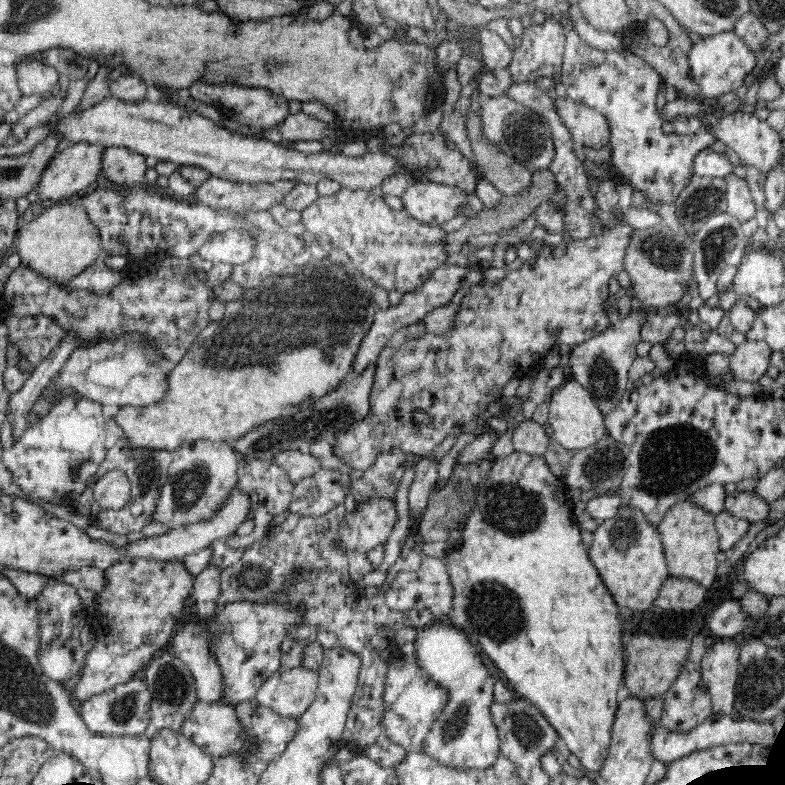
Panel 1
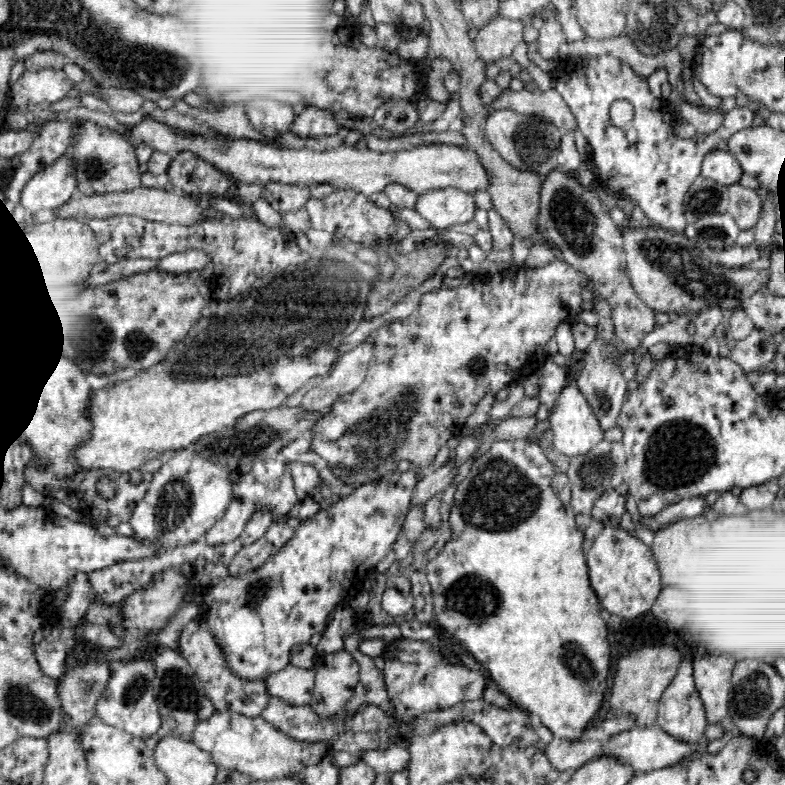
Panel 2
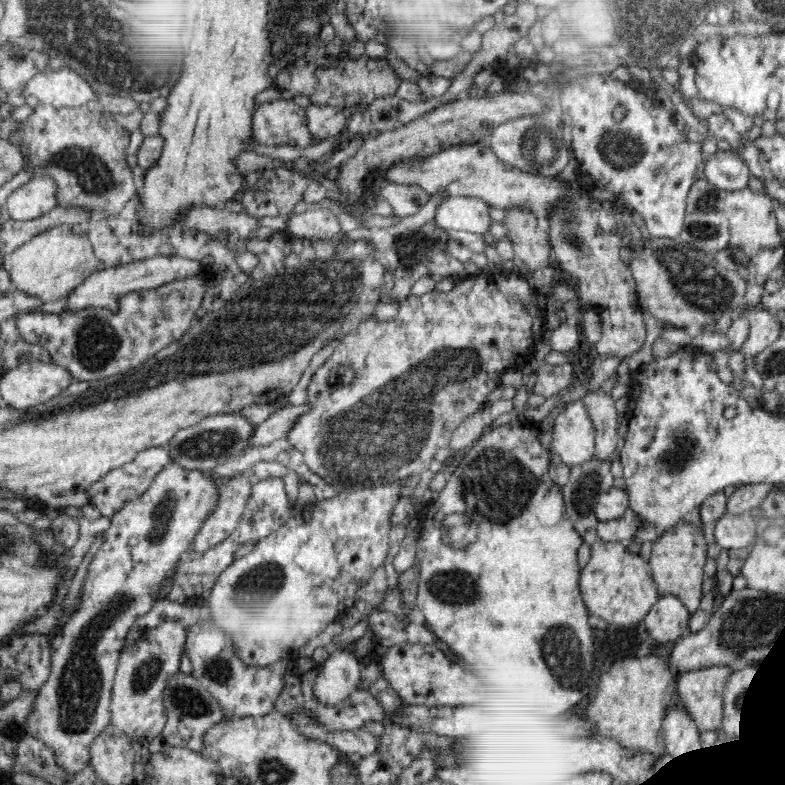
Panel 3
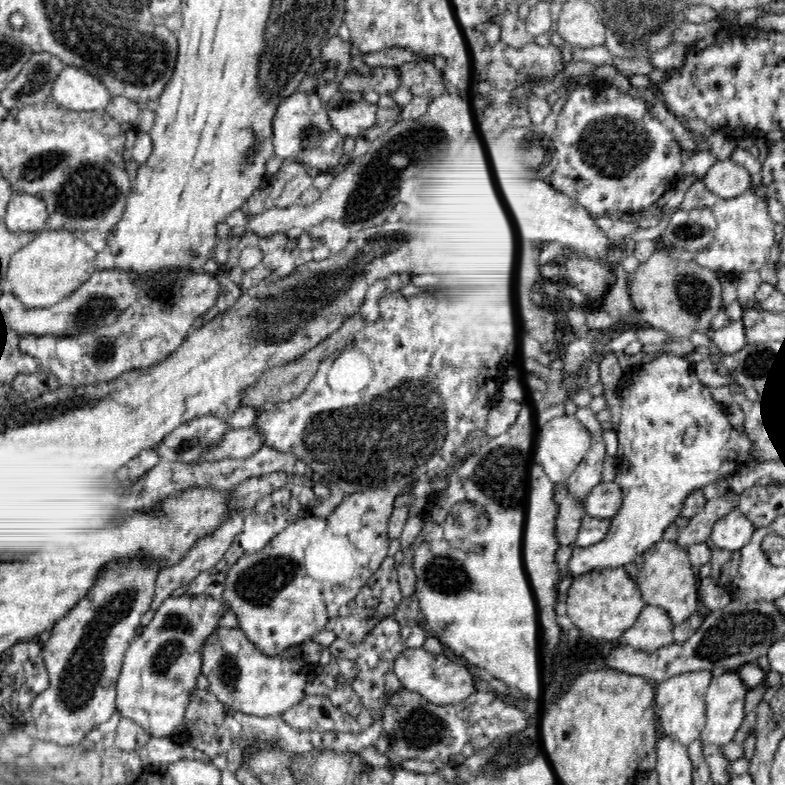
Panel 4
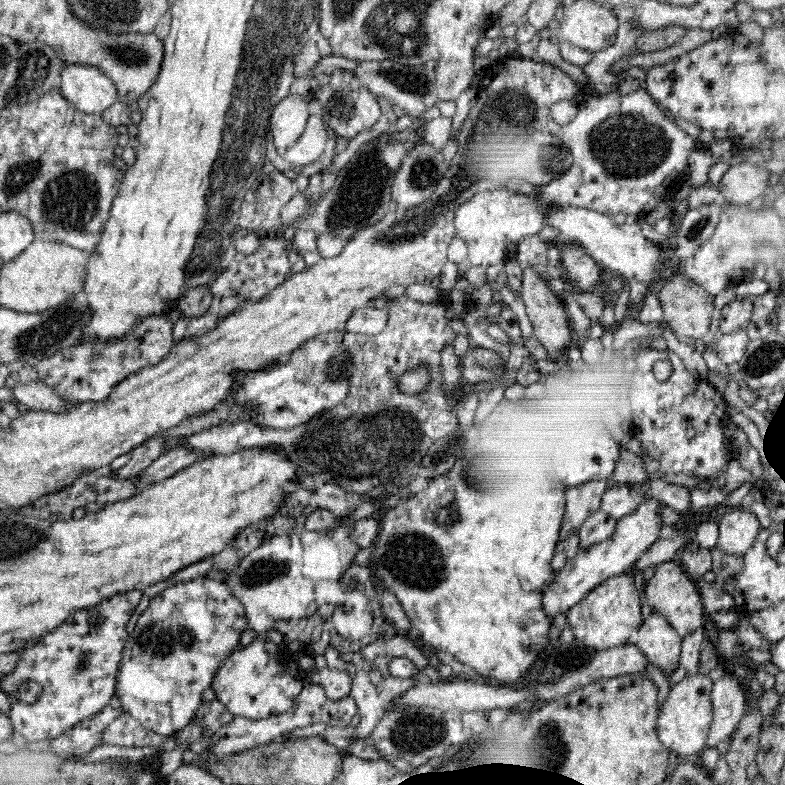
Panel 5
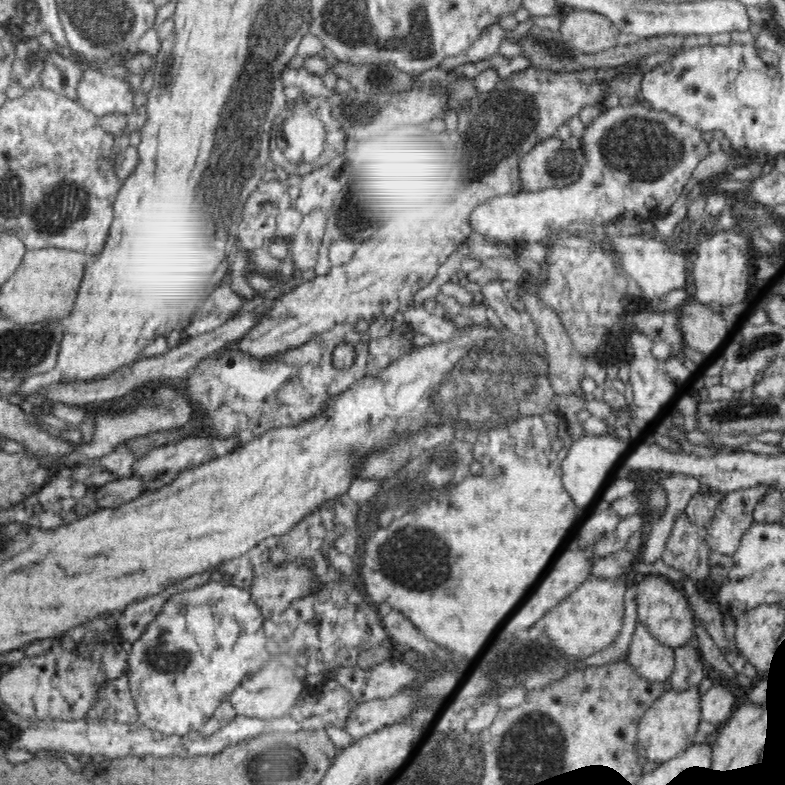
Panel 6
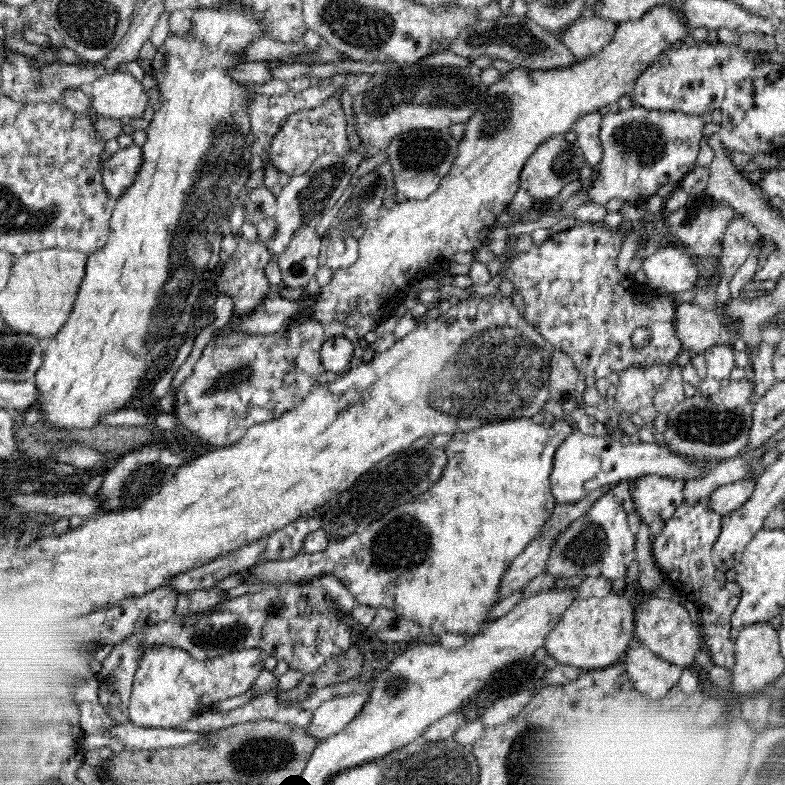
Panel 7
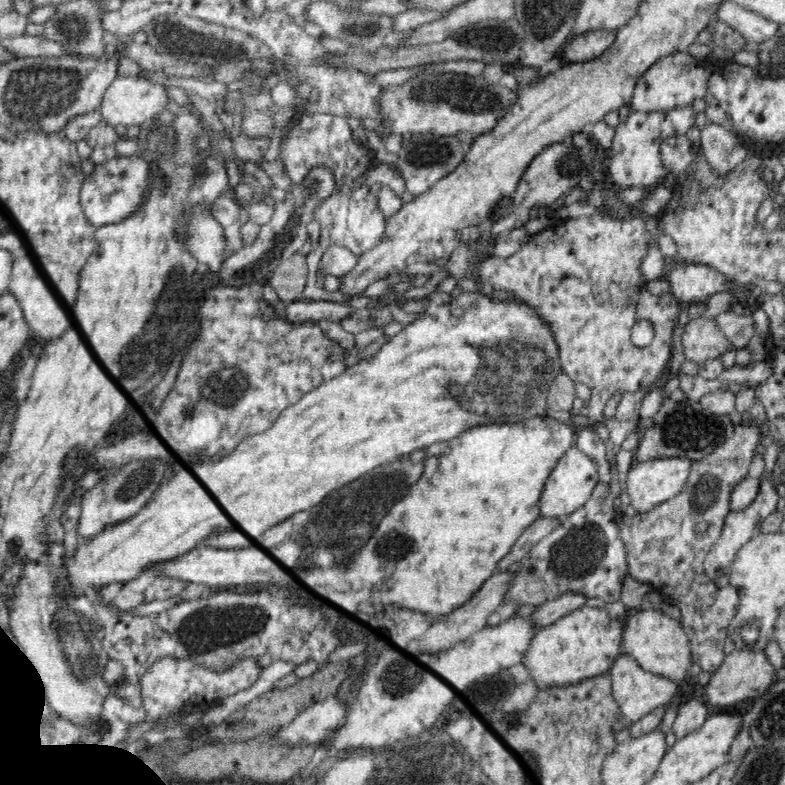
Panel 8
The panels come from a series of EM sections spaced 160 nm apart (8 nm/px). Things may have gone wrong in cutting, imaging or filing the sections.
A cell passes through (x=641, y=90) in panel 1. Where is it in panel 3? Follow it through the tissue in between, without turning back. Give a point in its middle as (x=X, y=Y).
(x=642, y=164)

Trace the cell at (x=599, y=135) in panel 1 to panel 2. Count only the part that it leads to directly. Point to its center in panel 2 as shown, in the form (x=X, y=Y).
(x=550, y=104)

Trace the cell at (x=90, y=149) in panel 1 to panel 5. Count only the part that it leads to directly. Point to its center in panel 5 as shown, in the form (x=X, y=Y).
(x=12, y=234)

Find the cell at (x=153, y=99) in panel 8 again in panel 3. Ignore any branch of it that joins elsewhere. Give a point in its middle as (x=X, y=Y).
(x=61, y=88)

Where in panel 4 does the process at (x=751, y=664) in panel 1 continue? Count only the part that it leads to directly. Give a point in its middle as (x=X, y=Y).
(x=726, y=697)

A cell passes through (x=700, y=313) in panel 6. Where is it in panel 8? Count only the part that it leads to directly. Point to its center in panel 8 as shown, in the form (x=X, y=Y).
(x=704, y=340)

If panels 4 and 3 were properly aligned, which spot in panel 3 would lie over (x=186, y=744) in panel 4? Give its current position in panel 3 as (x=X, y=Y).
(x=181, y=745)

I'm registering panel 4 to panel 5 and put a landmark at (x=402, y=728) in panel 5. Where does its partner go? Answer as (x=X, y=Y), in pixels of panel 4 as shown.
(x=409, y=727)

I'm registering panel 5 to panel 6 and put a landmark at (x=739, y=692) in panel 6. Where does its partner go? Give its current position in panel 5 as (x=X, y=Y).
(x=742, y=694)

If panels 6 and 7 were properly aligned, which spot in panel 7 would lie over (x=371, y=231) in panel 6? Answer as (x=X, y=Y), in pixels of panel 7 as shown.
(x=368, y=228)

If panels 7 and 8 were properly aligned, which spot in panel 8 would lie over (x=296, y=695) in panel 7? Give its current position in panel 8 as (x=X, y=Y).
(x=303, y=689)

